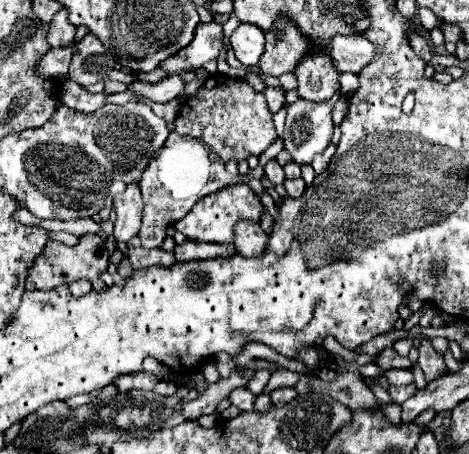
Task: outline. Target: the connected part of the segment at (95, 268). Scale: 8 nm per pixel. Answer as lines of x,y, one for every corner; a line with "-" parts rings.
86,235
80,239
80,243
76,247
66,247
58,241
48,241
44,253
40,257
36,257
36,263
32,265
30,273
28,273
28,279
26,279
26,289
28,291
34,291
34,289
54,289
58,285
68,285
72,281
78,281
78,279
88,279
92,281
94,289
100,291
104,289
106,285
98,279
100,273
104,273
108,269
108,249
102,241
102,237
98,235

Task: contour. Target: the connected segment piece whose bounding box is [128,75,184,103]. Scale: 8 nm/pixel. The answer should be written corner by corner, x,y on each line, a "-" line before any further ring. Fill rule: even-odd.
178,75
166,79
166,81
160,81
160,83
142,83
142,81
134,81
128,85
128,91
144,97
144,99
150,99
154,103
168,103
170,99
178,97
178,93
184,89
184,83

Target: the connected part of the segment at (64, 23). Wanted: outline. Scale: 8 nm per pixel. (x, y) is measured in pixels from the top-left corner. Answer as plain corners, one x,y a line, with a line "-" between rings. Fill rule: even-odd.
62,7
56,13
56,17
50,21
48,43
50,47
62,47
62,45
74,43
74,33
76,33
76,27
68,21
68,9

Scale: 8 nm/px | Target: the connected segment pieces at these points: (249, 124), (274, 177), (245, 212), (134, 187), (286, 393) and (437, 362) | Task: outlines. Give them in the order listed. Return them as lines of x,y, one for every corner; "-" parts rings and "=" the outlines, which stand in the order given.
222,73
208,75
198,93
182,101
174,125
180,135
208,143
208,147
212,147
212,151
216,151
224,161
240,161
250,155
258,157
278,137
264,93
256,93
246,81
=
274,159
266,163
264,173
266,173
266,177
270,179
270,183
274,183
274,185
280,185
280,183
284,181
284,171
282,171
282,167
278,165
278,161
274,161
=
228,185
224,187
224,191
216,191
216,195
200,199
200,203
196,203
196,207
192,207
192,211
174,227
176,231
194,241
232,243
232,223
236,223
236,219
256,219
258,223
262,209
262,203
248,185
=
138,181
128,183
124,193
114,195
114,211
116,211
116,221
114,221
114,239
128,243
132,237
138,235
140,229
140,219
142,219
142,195
140,195
140,185
=
276,389
270,393
270,399
272,399
272,405
274,407
282,407
286,405
290,399
296,397
296,391
294,389
=
424,339
420,343
420,347
418,347
418,365
424,371
426,381
432,381
432,379
444,375
444,371
446,371
444,357
434,351
434,347
432,347
432,343
428,339

